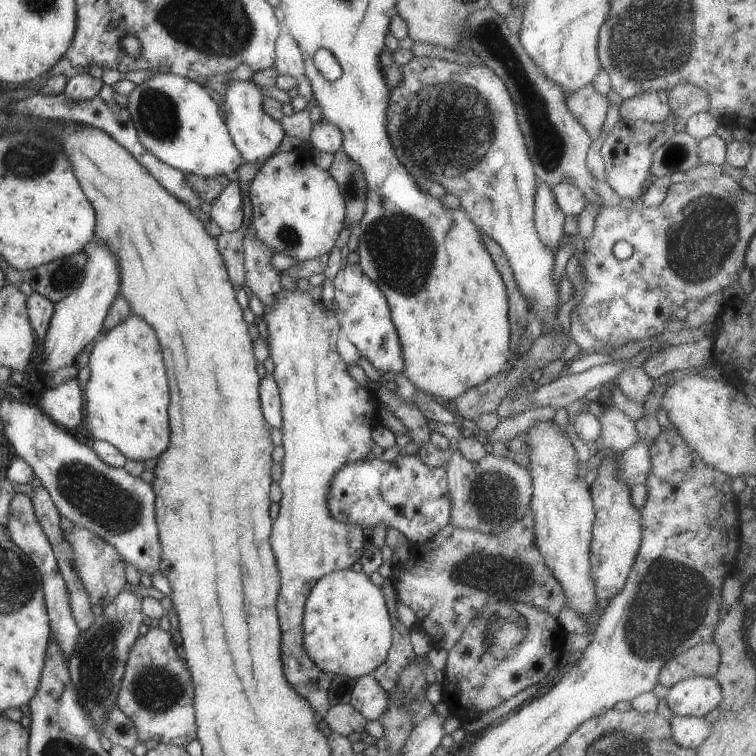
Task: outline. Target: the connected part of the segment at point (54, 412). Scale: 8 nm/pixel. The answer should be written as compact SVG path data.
M75 377L57 388L45 386L39 393L37 406L54 424L66 430L74 430L82 422L82 383Z

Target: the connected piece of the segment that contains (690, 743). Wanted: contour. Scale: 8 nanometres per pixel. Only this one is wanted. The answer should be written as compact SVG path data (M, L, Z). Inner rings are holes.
M676 714L670 720L670 730L672 730L672 740L687 749L696 749L708 736L712 730L712 723L704 717L688 717Z

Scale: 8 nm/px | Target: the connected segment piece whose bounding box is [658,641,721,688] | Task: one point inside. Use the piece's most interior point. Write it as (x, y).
(704, 659)

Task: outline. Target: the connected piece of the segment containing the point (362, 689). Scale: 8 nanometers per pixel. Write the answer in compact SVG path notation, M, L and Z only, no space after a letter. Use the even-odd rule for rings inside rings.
M368 673L354 682L350 703L369 721L380 719L388 710L388 699L386 690L371 673Z

